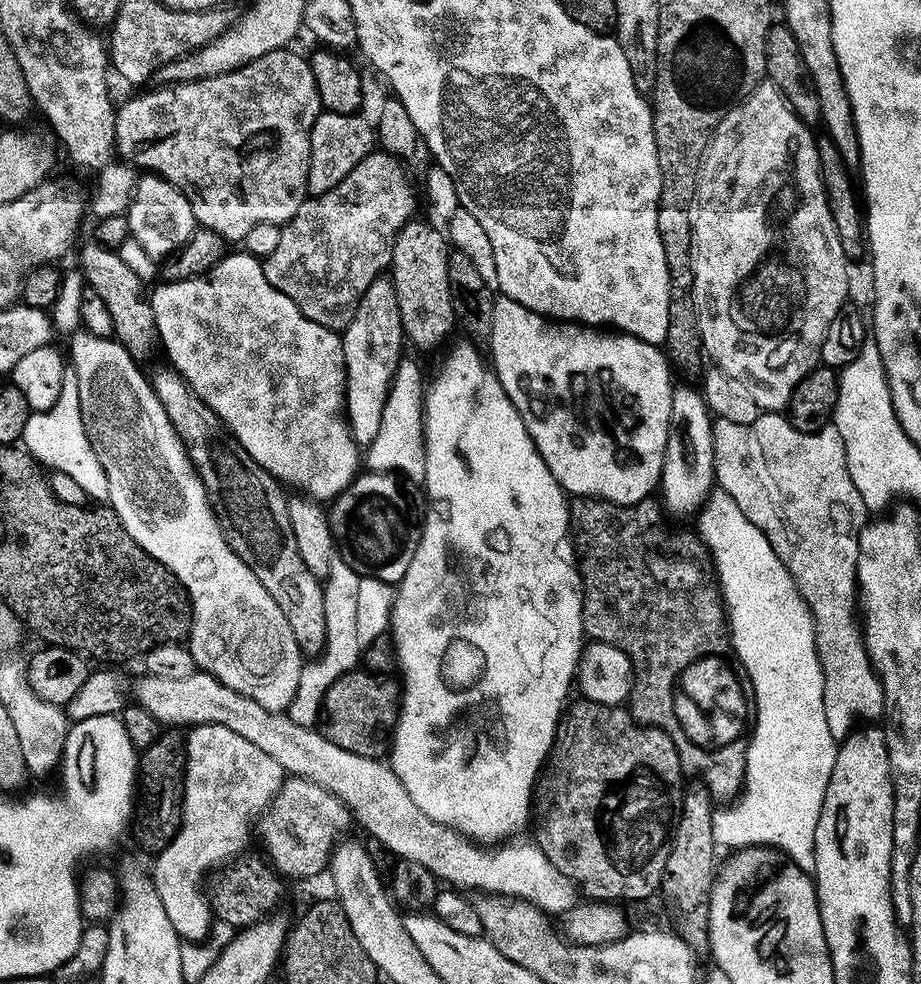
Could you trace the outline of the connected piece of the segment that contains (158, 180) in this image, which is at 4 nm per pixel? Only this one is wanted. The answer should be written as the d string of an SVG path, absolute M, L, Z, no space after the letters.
M144 174L134 184L131 201L126 213L131 239L141 244L142 250L153 258L168 258L183 249L197 231L194 210L190 202L168 180L155 174Z

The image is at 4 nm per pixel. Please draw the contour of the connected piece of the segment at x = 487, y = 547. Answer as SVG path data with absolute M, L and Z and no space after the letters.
M456 344L449 350L448 357L441 362L440 373L429 384L427 381L422 392L422 485L424 484L428 491L428 509L423 509L420 541L406 574L395 589L392 606L390 635L392 644L396 647L396 663L401 676L399 679L402 681L402 691L400 713L390 741L390 767L394 770L398 782L406 786L406 794L410 794L414 806L418 806L418 810L426 814L426 818L460 833L469 841L492 846L523 833L520 831L523 830L524 823L529 823L536 777L540 775L540 769L548 759L548 752L556 737L556 727L559 726L561 715L566 708L564 699L568 696L568 687L573 687L576 665L580 663L586 637L582 626L584 594L580 587L580 570L572 546L572 533L568 527L569 497L538 454L514 402L510 402L495 371L485 361L484 364L480 361L480 352L474 345Z

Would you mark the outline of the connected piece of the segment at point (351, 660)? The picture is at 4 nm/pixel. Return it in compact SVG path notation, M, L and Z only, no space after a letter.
M333 551L327 556L327 574L323 583L323 614L326 615L326 638L319 657L309 659L300 667L298 688L286 715L295 725L315 727L319 721L324 694L346 673L353 671L361 661L362 647L356 631L357 591L361 577L342 558L340 552Z

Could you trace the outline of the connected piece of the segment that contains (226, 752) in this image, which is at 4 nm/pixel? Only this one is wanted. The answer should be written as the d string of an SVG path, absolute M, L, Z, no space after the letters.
M198 724L189 732L184 741L186 762L178 827L172 839L155 853L150 879L173 933L181 941L200 942L210 927L210 900L205 889L200 889L204 875L215 864L223 865L245 851L248 835L253 835L254 825L276 797L286 773L270 754L262 754L254 742L246 742L242 734L226 730L226 726Z

